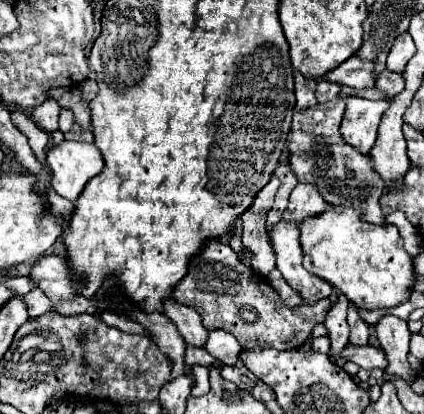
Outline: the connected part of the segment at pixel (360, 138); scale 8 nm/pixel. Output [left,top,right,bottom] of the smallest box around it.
[340,95,390,153]

